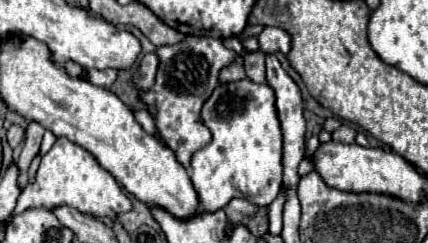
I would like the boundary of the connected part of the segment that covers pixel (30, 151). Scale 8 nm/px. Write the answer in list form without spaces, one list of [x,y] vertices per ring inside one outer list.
[[[29,123],[27,125],[27,135],[25,135],[25,143],[21,149],[21,155],[17,159],[17,169],[19,169],[19,181],[17,187],[23,191],[27,187],[27,171],[29,165],[33,161],[33,157],[39,153],[39,145],[41,145],[41,137],[43,137],[45,129],[39,123]]]

